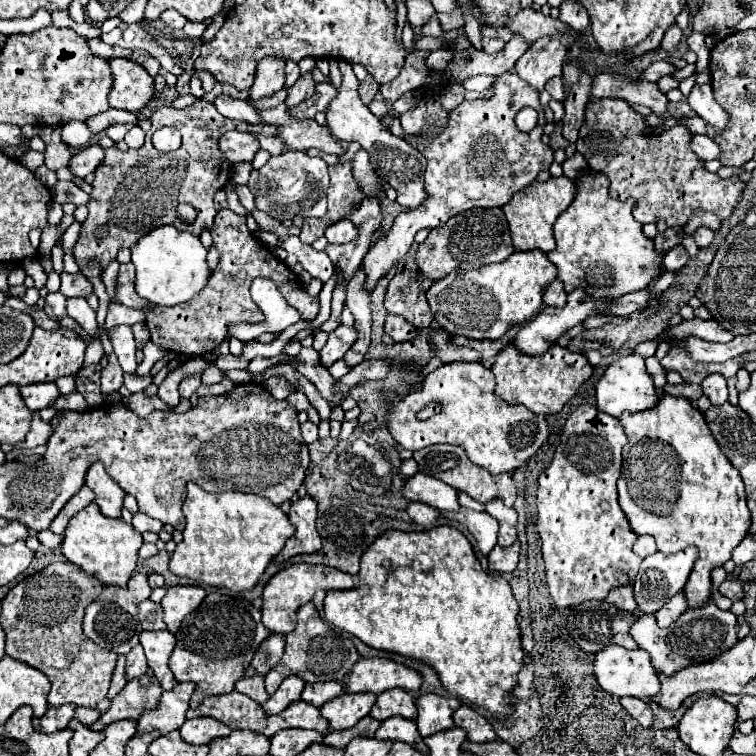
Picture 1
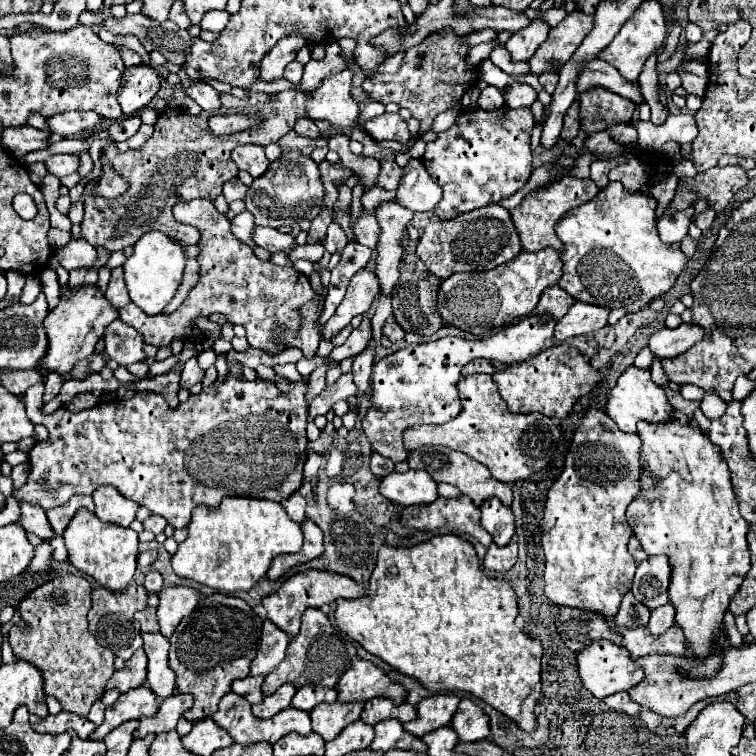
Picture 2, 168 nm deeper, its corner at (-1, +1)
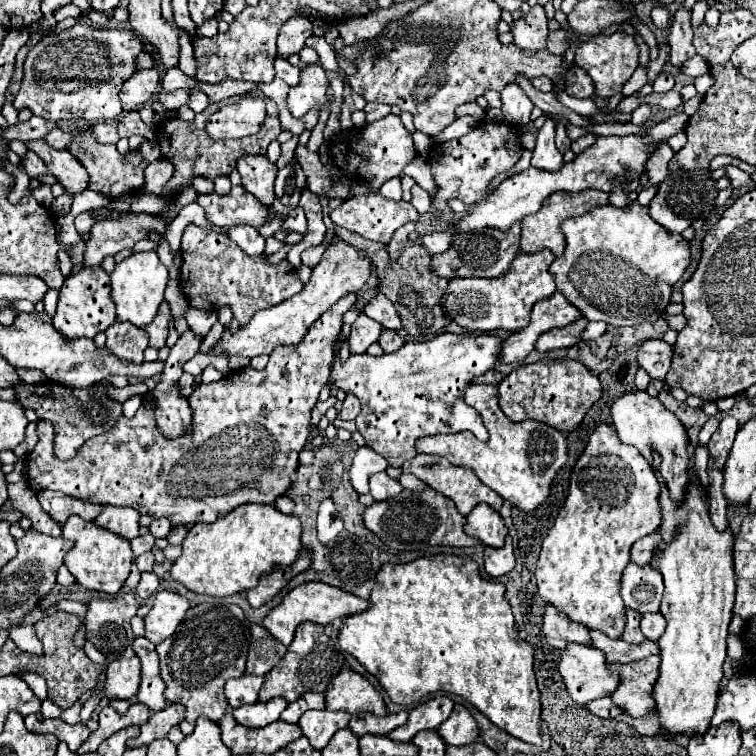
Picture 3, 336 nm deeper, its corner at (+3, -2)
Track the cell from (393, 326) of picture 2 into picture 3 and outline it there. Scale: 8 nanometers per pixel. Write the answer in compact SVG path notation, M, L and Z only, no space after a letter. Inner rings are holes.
M385 329L383 335L379 337L379 345L383 347L385 353L393 353L393 351L397 351L403 343L405 343L405 337L399 335L397 331L389 331L389 329Z

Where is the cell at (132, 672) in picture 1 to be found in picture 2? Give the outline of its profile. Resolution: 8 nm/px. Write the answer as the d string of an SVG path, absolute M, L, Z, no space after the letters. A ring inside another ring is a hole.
M139 648L125 662L125 668L111 676L111 680L107 682L107 688L119 688L121 692L127 692L137 686L143 686L145 678L147 678L147 656L145 656L143 648Z

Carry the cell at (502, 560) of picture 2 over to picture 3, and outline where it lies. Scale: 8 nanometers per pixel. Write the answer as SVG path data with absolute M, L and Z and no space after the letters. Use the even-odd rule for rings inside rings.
M509 537L505 539L505 545L499 549L485 547L485 571L491 577L501 577L501 575L509 573L513 567L515 567L515 555L513 555Z

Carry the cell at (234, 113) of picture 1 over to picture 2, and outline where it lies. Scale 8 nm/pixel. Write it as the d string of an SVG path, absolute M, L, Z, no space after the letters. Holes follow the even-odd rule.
M195 82L195 84L191 84L189 88L187 88L187 94L203 108L203 110L207 110L207 112L211 112L211 110L219 110L223 104L221 104L221 94L213 88L213 86L209 86L207 82Z

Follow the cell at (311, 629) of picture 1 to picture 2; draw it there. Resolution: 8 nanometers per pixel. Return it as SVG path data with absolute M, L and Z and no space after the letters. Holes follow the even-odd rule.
M307 608L307 612L303 614L299 634L295 634L289 642L285 660L271 674L265 676L261 690L263 690L265 696L269 696L279 686L283 686L287 682L293 684L295 688L301 688L301 686L307 686L307 684L333 688L339 682L341 674L347 672L347 668L351 666L355 656L357 656L357 652L355 652L353 640L345 632L341 632L337 626L333 626L323 610Z

